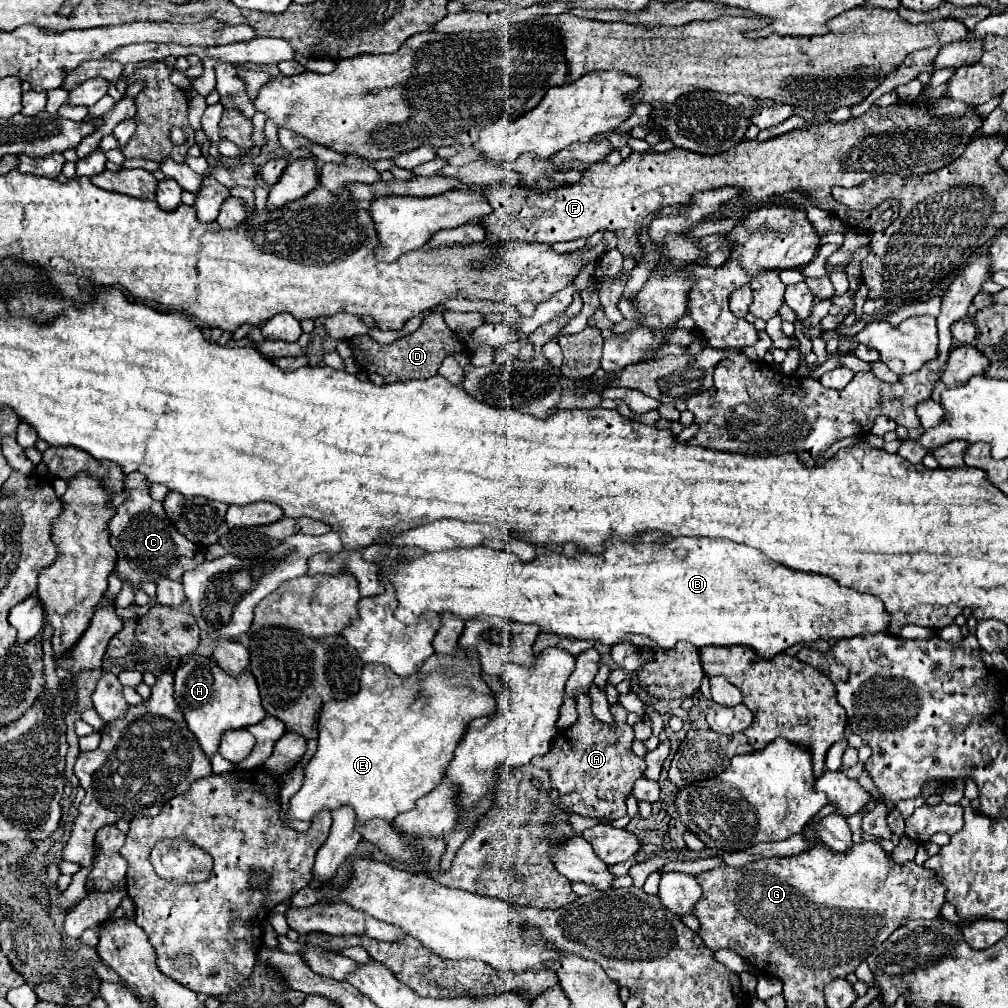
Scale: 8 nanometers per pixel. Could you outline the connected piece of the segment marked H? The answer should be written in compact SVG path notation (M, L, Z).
M194 656L184 662L174 674L174 692L188 730L196 736L202 752L212 758L218 752L220 738L226 730L246 728L260 722L266 712L260 704L260 692L252 672L246 672L238 678L230 678L212 658Z

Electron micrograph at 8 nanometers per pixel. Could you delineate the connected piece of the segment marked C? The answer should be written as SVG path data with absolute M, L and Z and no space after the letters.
M140 472L124 476L124 490L130 494L130 498L116 510L110 520L110 544L116 554L120 554L114 574L120 582L130 582L134 590L140 588L138 584L156 582L158 578L180 582L188 570L194 570L196 564L206 560L200 550L176 530L172 520L166 516L162 502L156 502L148 494L148 482Z

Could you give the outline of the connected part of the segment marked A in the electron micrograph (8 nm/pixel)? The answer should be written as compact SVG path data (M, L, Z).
M580 694L576 698L578 720L568 730L560 730L548 754L534 758L532 764L550 772L552 788L560 792L564 804L580 816L590 818L622 818L626 814L626 798L634 782L644 772L644 762L632 754L634 730L626 724L626 710L620 704L610 706L614 726L596 720L590 710L590 698Z

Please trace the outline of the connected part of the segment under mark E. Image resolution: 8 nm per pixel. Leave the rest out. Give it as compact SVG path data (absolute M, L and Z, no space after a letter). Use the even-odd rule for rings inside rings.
M460 650L458 656L438 656L438 654L434 654L434 656L430 656L430 658L424 662L422 670L418 670L416 674L410 674L410 676L406 676L406 678L392 674L392 670L388 670L386 666L380 666L380 664L366 664L364 670L362 670L362 678L360 678L360 690L358 690L352 698L348 698L348 700L344 700L344 702L328 702L328 704L324 706L324 710L322 710L322 714L320 714L320 720L318 720L318 732L320 732L320 736L318 736L318 752L314 754L314 758L312 758L312 760L308 762L308 766L306 766L306 780L304 780L300 792L290 798L286 818L290 818L290 820L296 820L296 818L298 818L298 820L308 820L308 822L310 822L310 820L312 820L318 812L322 812L322 810L330 810L330 812L332 812L332 810L338 810L340 806L348 804L348 806L352 806L354 812L356 812L356 824L358 824L358 826L364 826L364 824L370 822L372 818L382 818L382 820L386 820L386 822L392 822L402 810L412 810L412 808L416 806L416 800L418 800L418 798L422 798L424 794L432 792L432 790L442 782L444 772L446 772L446 768L448 768L448 764L450 764L450 760L452 760L452 756L454 756L454 748L456 748L458 742L462 740L468 722L474 720L474 718L492 714L494 710L496 710L496 698L494 698L492 690L486 686L486 682L482 680L482 676L480 676L480 664L478 664L478 660L474 660L474 658L470 660L470 658L464 654L464 650Z

